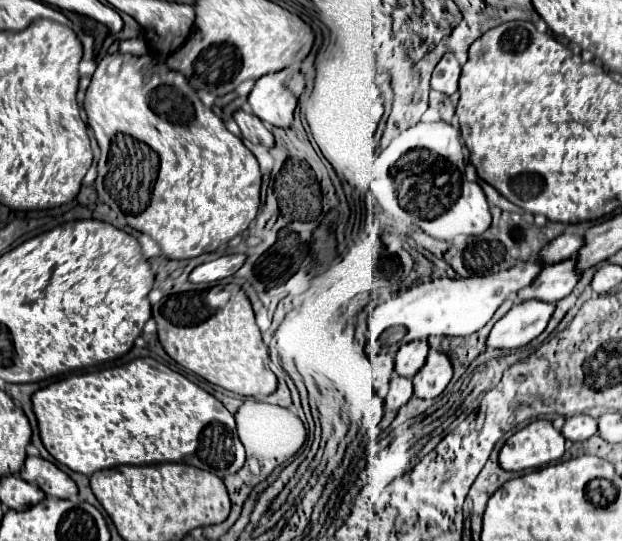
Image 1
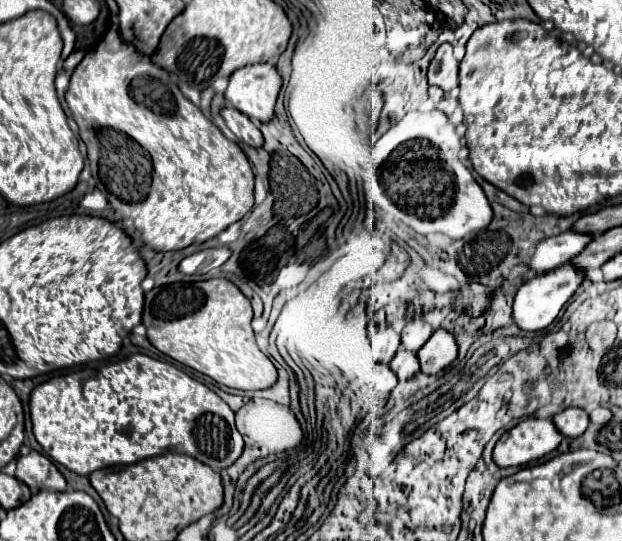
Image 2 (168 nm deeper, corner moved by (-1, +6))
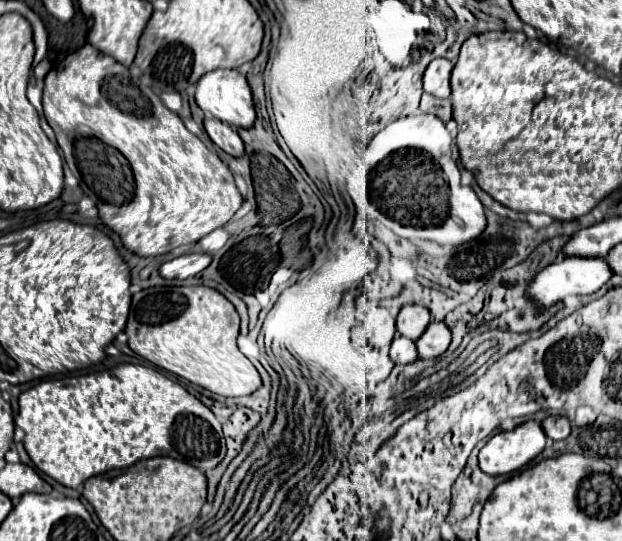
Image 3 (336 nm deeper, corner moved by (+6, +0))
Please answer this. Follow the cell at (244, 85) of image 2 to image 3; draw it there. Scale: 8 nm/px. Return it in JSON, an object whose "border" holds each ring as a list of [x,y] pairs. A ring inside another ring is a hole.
{"border":[[[217,69],[217,71],[205,73],[197,81],[195,103],[205,113],[211,113],[213,117],[217,117],[219,121],[225,121],[231,127],[249,129],[253,125],[253,121],[255,121],[255,107],[253,107],[253,97],[251,97],[249,83],[247,83],[245,75],[235,71],[235,69]]]}

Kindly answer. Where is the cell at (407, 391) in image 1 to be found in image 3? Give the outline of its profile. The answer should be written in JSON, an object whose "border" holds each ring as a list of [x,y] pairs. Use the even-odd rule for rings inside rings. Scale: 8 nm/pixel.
{"border":[[[395,335],[393,343],[391,343],[391,359],[393,359],[393,363],[399,363],[399,365],[413,363],[417,359],[417,347],[415,347],[413,339]]]}

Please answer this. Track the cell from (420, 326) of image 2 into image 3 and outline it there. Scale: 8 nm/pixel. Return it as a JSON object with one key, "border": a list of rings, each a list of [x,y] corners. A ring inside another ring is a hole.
{"border":[[[411,303],[411,305],[401,307],[401,311],[397,315],[397,331],[401,335],[417,341],[423,335],[425,327],[429,325],[429,321],[431,321],[429,309],[423,307],[423,305]]]}

